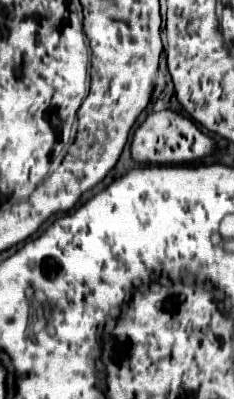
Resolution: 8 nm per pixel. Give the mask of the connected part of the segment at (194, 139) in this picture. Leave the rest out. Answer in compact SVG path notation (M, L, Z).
M162 110L162 112L150 114L138 126L138 130L134 132L134 138L132 138L132 158L142 164L158 164L158 166L186 164L186 162L204 158L204 156L212 154L214 150L216 150L216 144L212 138L202 134L190 118L180 116L172 110Z

